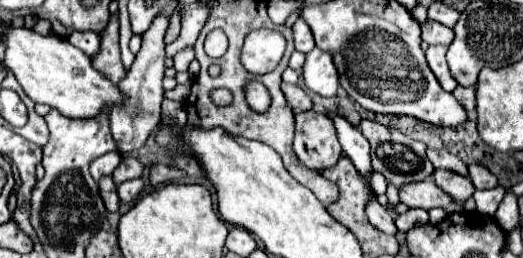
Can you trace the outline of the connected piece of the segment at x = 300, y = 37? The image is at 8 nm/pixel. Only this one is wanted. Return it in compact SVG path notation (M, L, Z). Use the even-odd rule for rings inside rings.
M299 17L293 25L293 39L295 39L295 49L301 51L301 53L309 53L313 47L315 47L315 41L313 41L313 33L309 29L309 25L305 23L303 17Z

